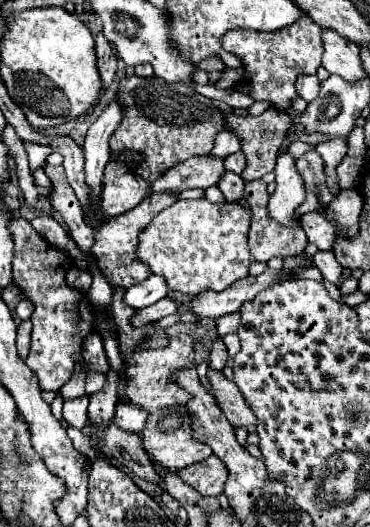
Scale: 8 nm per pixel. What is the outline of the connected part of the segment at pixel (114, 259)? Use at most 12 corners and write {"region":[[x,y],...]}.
{"region":[[153,193],[107,219],[91,255],[107,283],[131,287],[149,277],[135,261],[139,229],[177,195]]}

